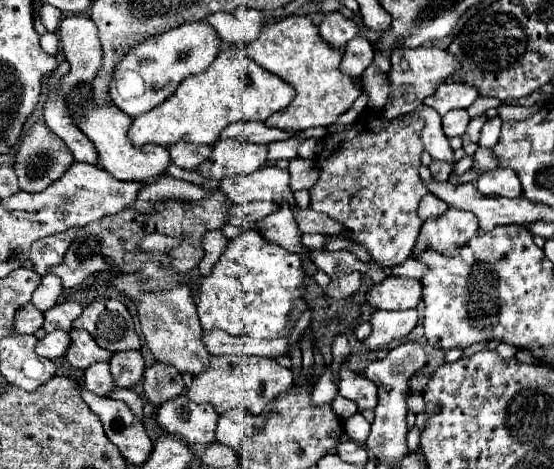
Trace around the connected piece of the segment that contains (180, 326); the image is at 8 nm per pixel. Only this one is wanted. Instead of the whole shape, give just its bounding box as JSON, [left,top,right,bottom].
[138,280,210,376]

